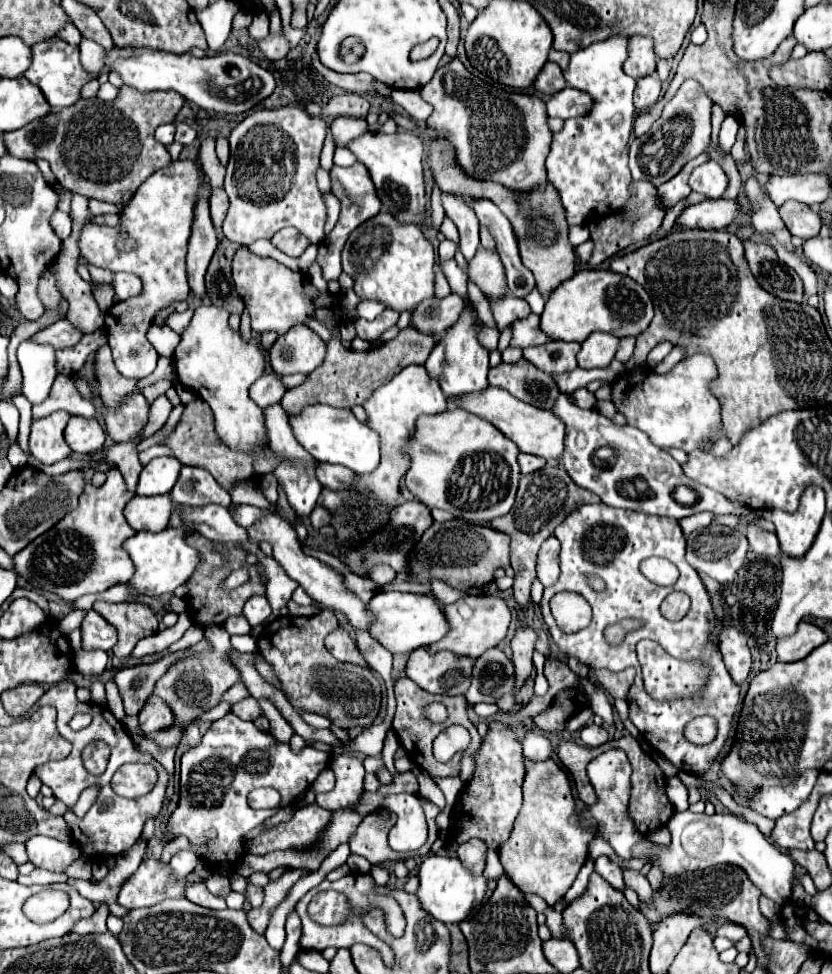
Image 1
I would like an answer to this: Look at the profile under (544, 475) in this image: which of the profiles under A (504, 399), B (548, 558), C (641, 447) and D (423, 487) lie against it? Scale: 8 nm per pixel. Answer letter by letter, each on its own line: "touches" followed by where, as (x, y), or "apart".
A: touches (553, 462)
B: touches (538, 554)
C: touches (579, 485)
D: touches (513, 503)

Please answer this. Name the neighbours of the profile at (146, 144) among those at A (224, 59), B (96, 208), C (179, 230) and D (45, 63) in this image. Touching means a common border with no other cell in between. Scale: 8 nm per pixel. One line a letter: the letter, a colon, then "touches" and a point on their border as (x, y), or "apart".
A: touches (156, 90)
B: touches (103, 201)
C: touches (148, 176)
D: touches (68, 106)

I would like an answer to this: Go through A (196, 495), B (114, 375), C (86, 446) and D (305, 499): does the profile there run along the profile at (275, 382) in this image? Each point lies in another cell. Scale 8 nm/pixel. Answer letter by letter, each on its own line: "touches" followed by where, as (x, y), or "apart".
A: apart
B: apart
C: apart
D: touches (270, 404)

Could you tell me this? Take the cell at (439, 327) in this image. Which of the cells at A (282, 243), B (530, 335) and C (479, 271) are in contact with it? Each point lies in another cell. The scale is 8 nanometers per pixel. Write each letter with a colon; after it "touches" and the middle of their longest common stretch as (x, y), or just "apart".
A: apart
B: apart
C: apart

